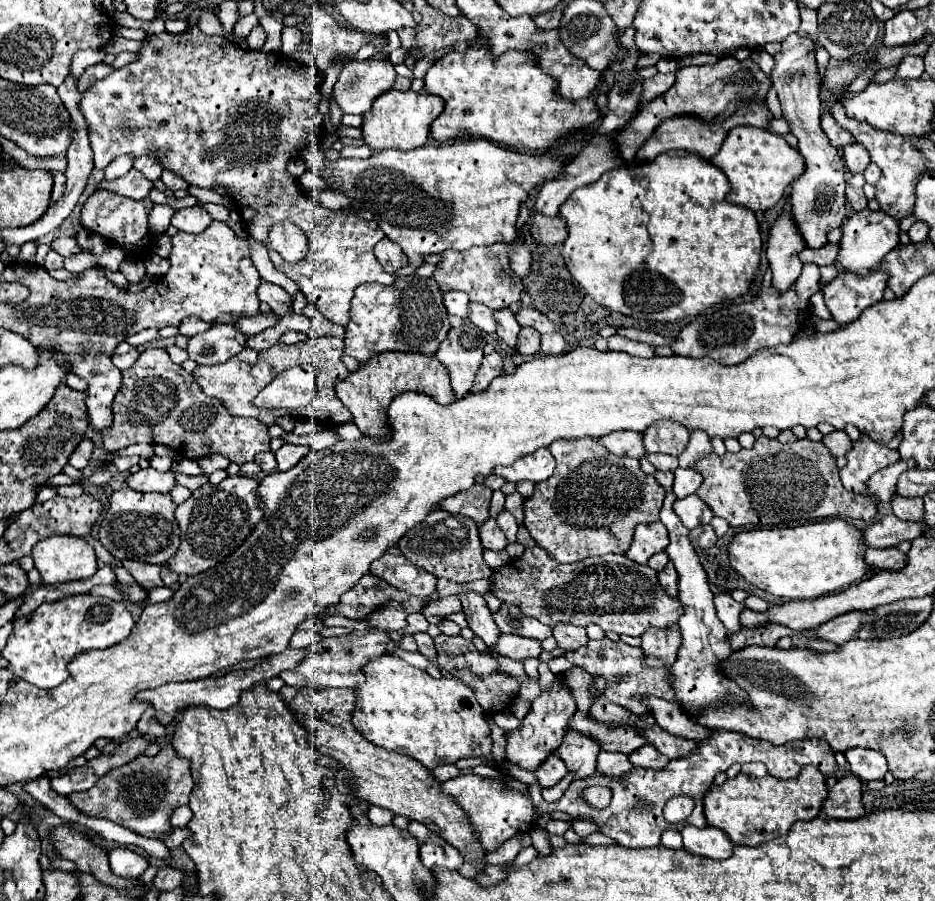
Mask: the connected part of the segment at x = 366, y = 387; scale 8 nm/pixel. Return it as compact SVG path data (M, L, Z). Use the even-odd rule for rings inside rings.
M386 351L386 353L380 353L376 359L372 359L370 363L366 363L360 371L350 373L344 381L336 383L336 393L340 401L350 409L354 425L362 431L362 435L372 437L372 439L386 439L390 435L386 411L392 399L404 391L426 393L438 405L450 405L452 401L456 401L450 387L448 371L436 359L436 355Z

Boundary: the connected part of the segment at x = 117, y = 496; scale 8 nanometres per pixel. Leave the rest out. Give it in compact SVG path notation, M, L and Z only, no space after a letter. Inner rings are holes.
M128 487L118 489L110 495L110 505L102 515L100 521L100 529L98 529L98 539L102 541L102 545L116 557L116 559L134 559L134 561L142 561L142 563L156 563L162 565L166 563L180 547L180 527L176 525L176 503L172 501L170 493L140 493L140 491L132 491Z

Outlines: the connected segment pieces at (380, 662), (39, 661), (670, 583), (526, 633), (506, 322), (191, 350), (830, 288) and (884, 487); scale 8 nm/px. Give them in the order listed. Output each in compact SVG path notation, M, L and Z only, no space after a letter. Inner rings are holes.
M382 655L364 665L366 683L356 687L358 703L352 725L370 743L400 751L424 767L456 763L466 757L490 757L492 737L484 709L474 693L454 679L432 679L396 655Z
M70 595L54 603L44 603L30 617L14 621L14 631L2 651L2 657L8 659L8 669L14 675L40 689L52 689L68 679L68 663L76 655L88 649L112 647L124 641L132 627L132 615L122 601L92 595Z
M672 561L658 573L658 579L670 597L678 597L678 573L676 573Z
M510 605L510 633L520 635L520 637L538 639L538 641L552 637L552 629L548 625L542 625L534 617L524 615L516 605Z
M498 309L494 311L494 317L496 317L496 323L498 323L498 337L504 339L510 347L516 347L516 337L518 337L518 331L520 331L520 325L514 317L514 313L510 309Z
M212 325L208 331L192 335L188 339L188 355L192 361L196 361L198 365L216 365L216 363L224 363L230 357L234 357L236 353L240 353L246 347L246 337L242 333L238 333L236 327L232 325Z
M838 273L830 283L820 283L824 303L830 309L834 321L840 325L852 323L870 305L878 303L884 295L884 273L868 273L868 277L856 277L856 273Z
M900 459L900 461L896 461L896 463L880 469L878 473L874 473L874 475L870 477L870 481L868 481L868 491L870 491L874 497L878 497L880 501L890 501L892 495L894 495L896 481L898 481L900 473L906 471L906 469L912 469L912 467L916 467L916 461L912 461L912 459L908 459L908 461Z

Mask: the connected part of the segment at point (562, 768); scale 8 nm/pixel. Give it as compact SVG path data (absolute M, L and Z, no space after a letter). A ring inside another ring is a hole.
M556 753L550 755L550 757L540 765L540 769L536 771L538 783L540 783L542 787L552 787L552 785L556 785L564 775L566 775L566 765L564 765L564 761L562 761Z

